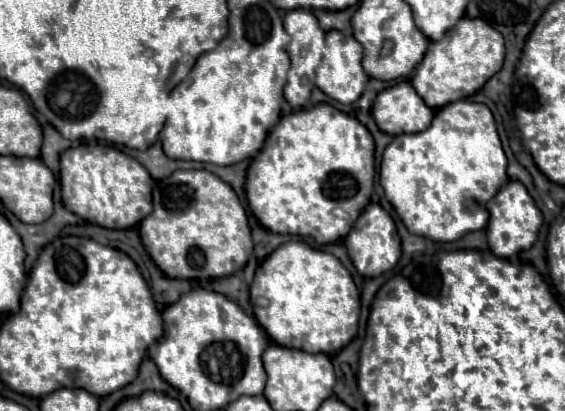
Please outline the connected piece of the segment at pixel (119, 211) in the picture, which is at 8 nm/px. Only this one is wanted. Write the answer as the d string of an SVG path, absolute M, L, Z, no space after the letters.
M81 144L61 154L61 196L65 208L103 228L133 228L149 216L153 210L151 182L149 172L135 158L109 144Z

